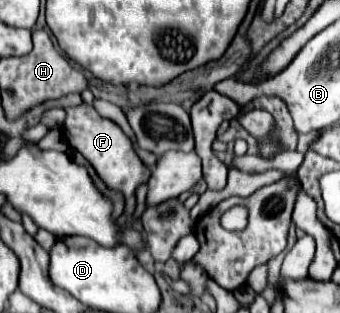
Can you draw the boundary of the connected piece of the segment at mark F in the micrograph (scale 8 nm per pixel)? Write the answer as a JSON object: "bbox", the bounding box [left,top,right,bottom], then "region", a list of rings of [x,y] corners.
{"bbox":[62,103,150,215],"region":[[[82,103],[78,107],[66,107],[66,121],[62,127],[66,129],[66,141],[90,161],[90,165],[96,169],[98,177],[108,185],[108,189],[116,189],[124,195],[124,213],[132,215],[136,209],[136,189],[150,177],[150,169],[136,155],[132,141],[114,121],[100,117],[96,109],[88,103]]]}

